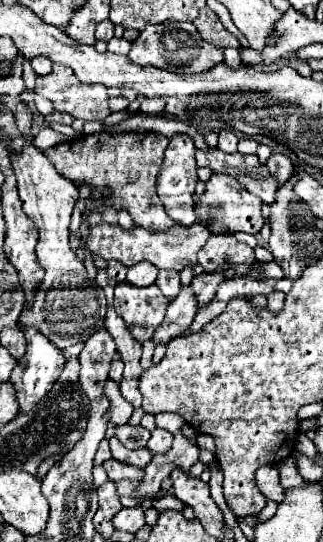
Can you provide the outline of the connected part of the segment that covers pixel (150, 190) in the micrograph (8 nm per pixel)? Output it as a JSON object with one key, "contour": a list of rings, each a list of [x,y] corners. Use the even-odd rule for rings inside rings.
{"contour":[[[93,133],[81,139],[73,141],[63,141],[59,145],[53,145],[45,149],[45,157],[53,163],[53,167],[63,173],[69,181],[77,183],[83,181],[81,185],[89,185],[89,191],[99,191],[99,199],[89,199],[97,201],[97,207],[89,213],[83,213],[83,221],[89,225],[99,225],[103,221],[103,207],[111,205],[117,211],[123,207],[129,211],[131,219],[153,233],[167,231],[173,225],[177,225],[165,211],[163,203],[157,197],[157,175],[163,165],[163,153],[169,145],[169,139],[159,135],[159,133]]]}

